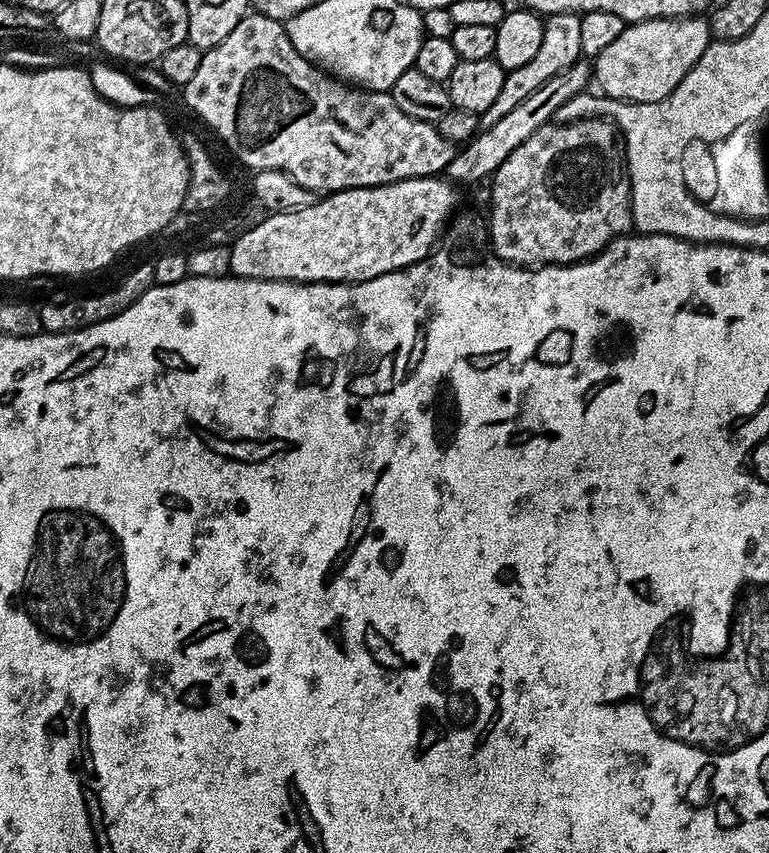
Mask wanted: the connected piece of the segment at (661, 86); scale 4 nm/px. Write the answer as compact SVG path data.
M679 16L676 20L644 20L640 24L629 24L624 27L622 34L602 54L594 57L594 80L600 83L600 88L605 97L631 102L633 104L645 104L646 102L658 102L666 98L686 78L688 71L695 66L698 58L708 49L710 33L707 19L700 16Z

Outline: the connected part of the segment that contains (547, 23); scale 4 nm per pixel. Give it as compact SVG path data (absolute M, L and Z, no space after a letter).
M560 12L557 16L549 16L544 20L544 29L542 30L542 46L538 46L538 54L526 62L526 66L518 66L511 69L505 75L502 91L498 93L498 98L494 98L494 103L490 105L490 110L482 113L482 124L484 128L494 126L498 118L506 118L514 106L526 102L534 90L538 90L550 78L554 78L562 70L566 70L571 64L575 64L581 59L580 39L578 30L580 29L580 16L575 12Z

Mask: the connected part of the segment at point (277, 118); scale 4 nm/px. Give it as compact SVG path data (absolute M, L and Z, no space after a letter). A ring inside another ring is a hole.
M249 14L234 26L234 31L227 38L222 38L218 46L207 49L204 52L202 63L198 65L198 70L194 73L194 78L183 85L184 100L216 131L216 136L251 170L278 170L290 174L298 186L308 189L317 194L331 194L341 192L343 188L373 188L379 184L393 184L399 180L409 180L410 178L422 178L423 176L439 177L448 167L448 163L456 157L457 145L451 140L447 140L442 134L438 134L435 124L427 124L425 120L410 118L410 114L402 114L398 106L394 103L391 91L369 92L367 88L353 86L323 70L313 61L306 59L294 46L288 37L287 27L281 21L262 16L259 14Z

